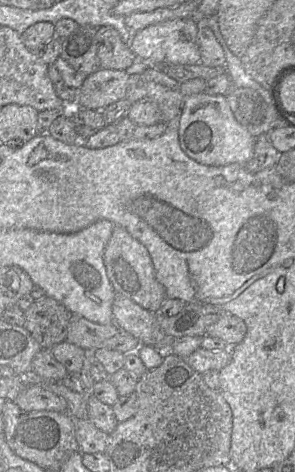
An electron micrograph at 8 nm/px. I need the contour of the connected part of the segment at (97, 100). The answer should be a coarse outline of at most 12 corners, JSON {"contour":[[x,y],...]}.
{"contour":[[99,68],[74,106],[102,110],[124,99],[130,75]]}

